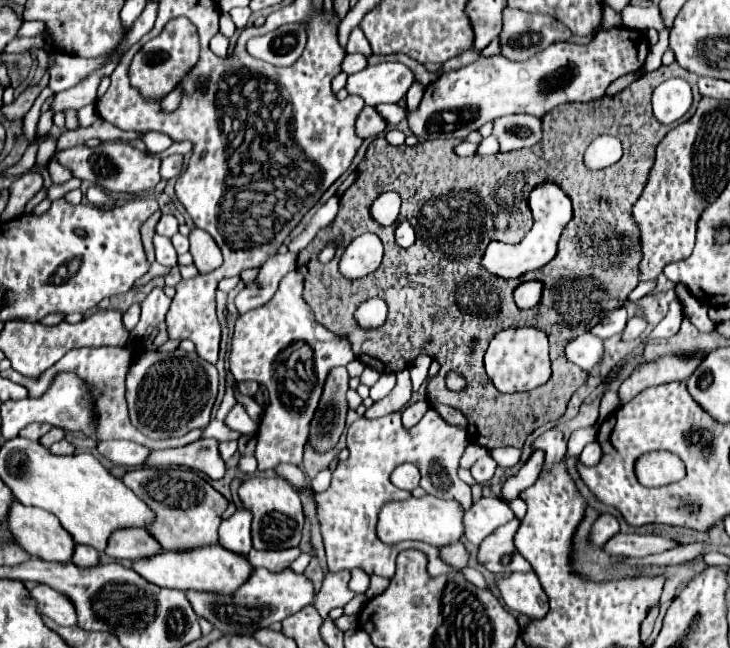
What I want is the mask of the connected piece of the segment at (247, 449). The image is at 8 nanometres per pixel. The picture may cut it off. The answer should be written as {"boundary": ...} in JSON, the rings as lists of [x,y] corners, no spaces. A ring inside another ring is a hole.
{"boundary":[[[241,435],[238,440],[238,452],[242,456],[253,456],[255,452],[256,435]]]}

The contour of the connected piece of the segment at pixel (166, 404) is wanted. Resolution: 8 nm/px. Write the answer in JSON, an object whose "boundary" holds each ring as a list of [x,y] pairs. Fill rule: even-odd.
{"boundary":[[[171,351],[165,359],[143,359],[129,367],[125,379],[125,399],[129,405],[129,419],[143,435],[153,439],[181,437],[193,429],[203,429],[209,423],[211,407],[217,399],[219,377],[215,365],[203,361],[195,351]]]}

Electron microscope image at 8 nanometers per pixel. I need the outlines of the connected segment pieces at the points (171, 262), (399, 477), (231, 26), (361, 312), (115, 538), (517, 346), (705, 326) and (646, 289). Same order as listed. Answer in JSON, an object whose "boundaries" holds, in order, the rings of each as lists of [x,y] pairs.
{"boundaries":[[[[155,235],[153,243],[155,243],[157,261],[159,261],[161,265],[175,267],[175,265],[177,265],[177,251],[175,251],[171,239],[169,239],[169,237],[161,237],[161,235]]],[[[403,463],[391,473],[391,483],[399,489],[413,491],[419,485],[419,469],[409,463]]],[[[221,13],[219,19],[219,32],[230,38],[236,30],[236,26],[232,21],[229,13]]],[[[369,299],[357,309],[355,317],[363,327],[381,327],[387,319],[387,305],[383,299]]],[[[129,527],[127,531],[115,531],[107,543],[107,555],[113,559],[131,559],[137,561],[141,557],[151,557],[163,551],[161,545],[143,529]]],[[[535,327],[505,329],[497,333],[485,353],[485,369],[489,379],[501,393],[527,392],[547,383],[551,377],[551,365],[549,365],[549,343],[545,333]]],[[[675,285],[675,295],[683,307],[683,315],[691,319],[699,331],[713,331],[713,321],[707,315],[707,305],[697,301],[685,285]]],[[[657,280],[639,283],[639,285],[629,294],[627,300],[638,300],[650,293],[656,286]]]]}

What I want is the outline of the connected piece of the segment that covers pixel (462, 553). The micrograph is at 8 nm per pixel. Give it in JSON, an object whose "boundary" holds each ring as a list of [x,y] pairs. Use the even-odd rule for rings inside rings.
{"boundary":[[[453,543],[449,547],[443,547],[439,549],[439,557],[441,561],[445,561],[447,565],[451,565],[453,569],[463,569],[467,565],[467,551],[461,543]]]}

